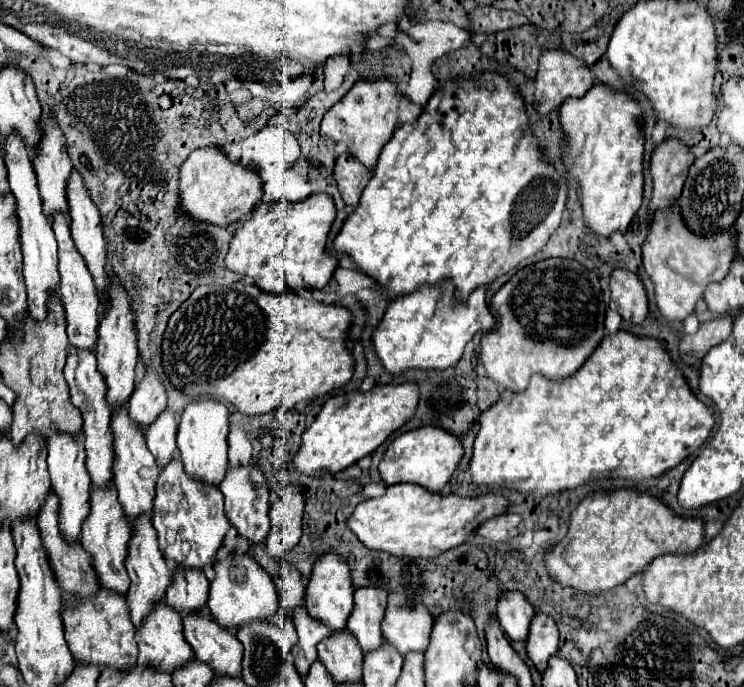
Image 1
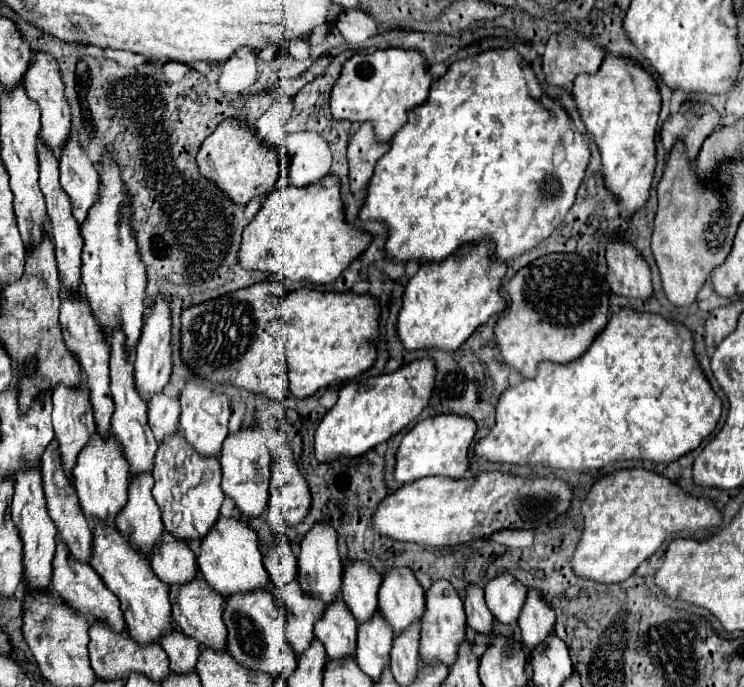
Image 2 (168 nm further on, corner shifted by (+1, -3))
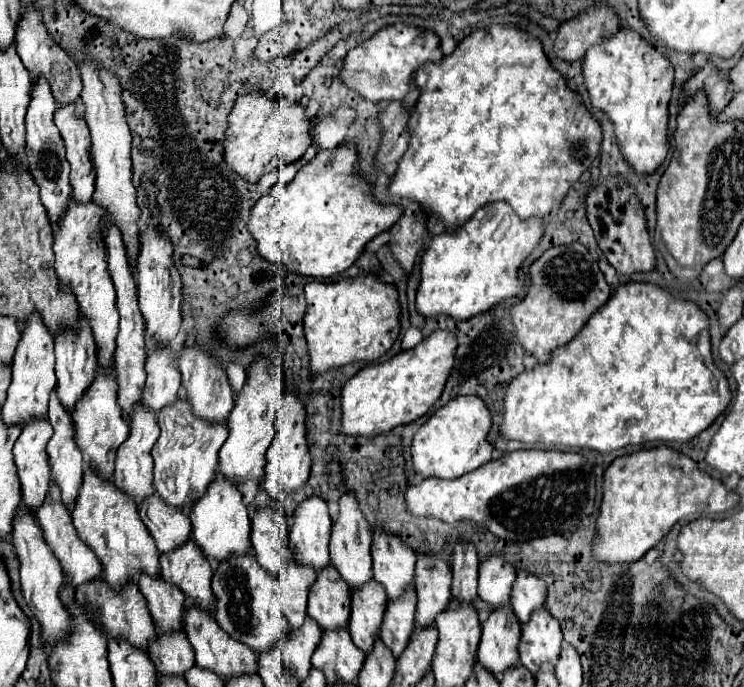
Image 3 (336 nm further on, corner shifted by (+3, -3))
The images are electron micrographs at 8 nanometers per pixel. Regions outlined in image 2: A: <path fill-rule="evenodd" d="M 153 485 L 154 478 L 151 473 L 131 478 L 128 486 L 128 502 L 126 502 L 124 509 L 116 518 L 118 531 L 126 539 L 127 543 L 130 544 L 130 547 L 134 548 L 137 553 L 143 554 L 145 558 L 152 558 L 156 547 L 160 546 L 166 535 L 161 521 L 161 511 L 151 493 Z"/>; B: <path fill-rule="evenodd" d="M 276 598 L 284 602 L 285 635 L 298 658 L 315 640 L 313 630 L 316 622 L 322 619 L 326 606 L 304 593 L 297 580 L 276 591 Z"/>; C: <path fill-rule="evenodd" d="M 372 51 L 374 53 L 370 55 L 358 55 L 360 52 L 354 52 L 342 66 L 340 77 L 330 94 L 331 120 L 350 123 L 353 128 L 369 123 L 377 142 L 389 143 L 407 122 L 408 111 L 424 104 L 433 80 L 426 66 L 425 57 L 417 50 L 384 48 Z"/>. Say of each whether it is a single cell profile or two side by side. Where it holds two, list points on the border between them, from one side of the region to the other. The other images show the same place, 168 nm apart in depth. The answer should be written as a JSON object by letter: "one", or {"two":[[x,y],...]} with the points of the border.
{"A":"one","B":"one","C":"one"}

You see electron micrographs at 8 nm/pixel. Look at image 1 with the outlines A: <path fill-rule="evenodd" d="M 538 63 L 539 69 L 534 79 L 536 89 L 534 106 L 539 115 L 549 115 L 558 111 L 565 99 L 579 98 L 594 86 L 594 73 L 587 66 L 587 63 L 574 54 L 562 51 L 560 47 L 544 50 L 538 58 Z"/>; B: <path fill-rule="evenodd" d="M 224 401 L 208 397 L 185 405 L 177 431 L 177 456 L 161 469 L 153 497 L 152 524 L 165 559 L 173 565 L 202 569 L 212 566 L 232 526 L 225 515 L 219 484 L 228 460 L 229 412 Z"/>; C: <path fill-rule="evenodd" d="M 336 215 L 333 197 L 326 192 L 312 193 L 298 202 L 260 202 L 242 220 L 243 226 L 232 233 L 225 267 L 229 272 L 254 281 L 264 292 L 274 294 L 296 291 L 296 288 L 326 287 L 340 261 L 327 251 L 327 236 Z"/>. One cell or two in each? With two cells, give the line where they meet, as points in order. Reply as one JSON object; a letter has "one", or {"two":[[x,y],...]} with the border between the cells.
{"A":"one","B":{"two":[[178,455],[183,468],[191,476],[217,486]]},"C":"one"}

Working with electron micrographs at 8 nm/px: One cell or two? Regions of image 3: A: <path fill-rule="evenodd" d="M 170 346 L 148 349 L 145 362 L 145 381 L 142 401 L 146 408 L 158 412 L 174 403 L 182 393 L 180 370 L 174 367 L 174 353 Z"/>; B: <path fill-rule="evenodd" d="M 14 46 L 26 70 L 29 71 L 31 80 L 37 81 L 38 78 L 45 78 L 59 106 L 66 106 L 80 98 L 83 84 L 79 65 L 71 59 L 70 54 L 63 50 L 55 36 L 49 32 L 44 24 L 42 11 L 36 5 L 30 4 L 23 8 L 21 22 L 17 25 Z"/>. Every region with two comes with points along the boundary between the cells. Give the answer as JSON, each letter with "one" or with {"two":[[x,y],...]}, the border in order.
{"A":"one","B":"one"}

